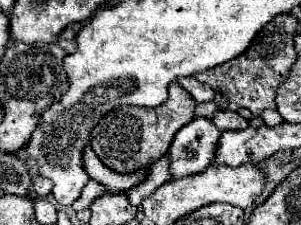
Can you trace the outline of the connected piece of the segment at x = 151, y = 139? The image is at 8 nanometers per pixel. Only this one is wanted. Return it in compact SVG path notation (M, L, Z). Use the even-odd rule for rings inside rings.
M176 81L170 85L170 97L166 103L156 107L154 111L146 107L118 107L108 111L102 121L92 129L90 147L98 155L98 159L116 173L136 173L140 169L148 169L160 157L168 153L168 147L174 139L174 133L188 125L194 119L196 101L188 91L184 91Z

